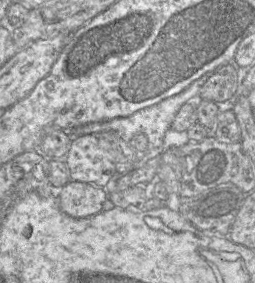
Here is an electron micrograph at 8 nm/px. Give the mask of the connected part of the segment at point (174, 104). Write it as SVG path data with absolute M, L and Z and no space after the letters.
M211 74L203 75L202 77L195 80L193 83L191 83L182 92L174 96L171 96L169 98L166 98L158 102L157 104L138 110L137 112L135 112L134 114L128 117L120 117L120 118L114 118L108 121L88 123L88 124L79 126L75 129L72 129L68 132L72 137L85 135L85 134L101 133L101 132L115 132L127 144L131 146L132 146L134 136L138 133L143 133L147 137L147 140L148 140L147 150L145 151L145 153L142 153L142 157L144 157L150 150L159 148L163 145L164 136L166 132L170 129L171 124L177 112L181 108L181 106L185 104L186 102L193 102L193 101L196 101L198 98L200 98L199 97L200 90L210 75Z

